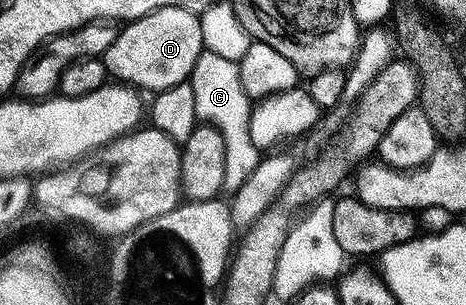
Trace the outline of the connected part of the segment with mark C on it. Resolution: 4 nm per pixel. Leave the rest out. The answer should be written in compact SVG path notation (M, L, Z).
M204 51L189 80L195 92L198 119L202 123L217 127L224 136L226 146L224 189L235 194L256 172L261 161L261 151L255 148L254 141L251 140L250 116L253 102L243 88L241 67L238 63Z

